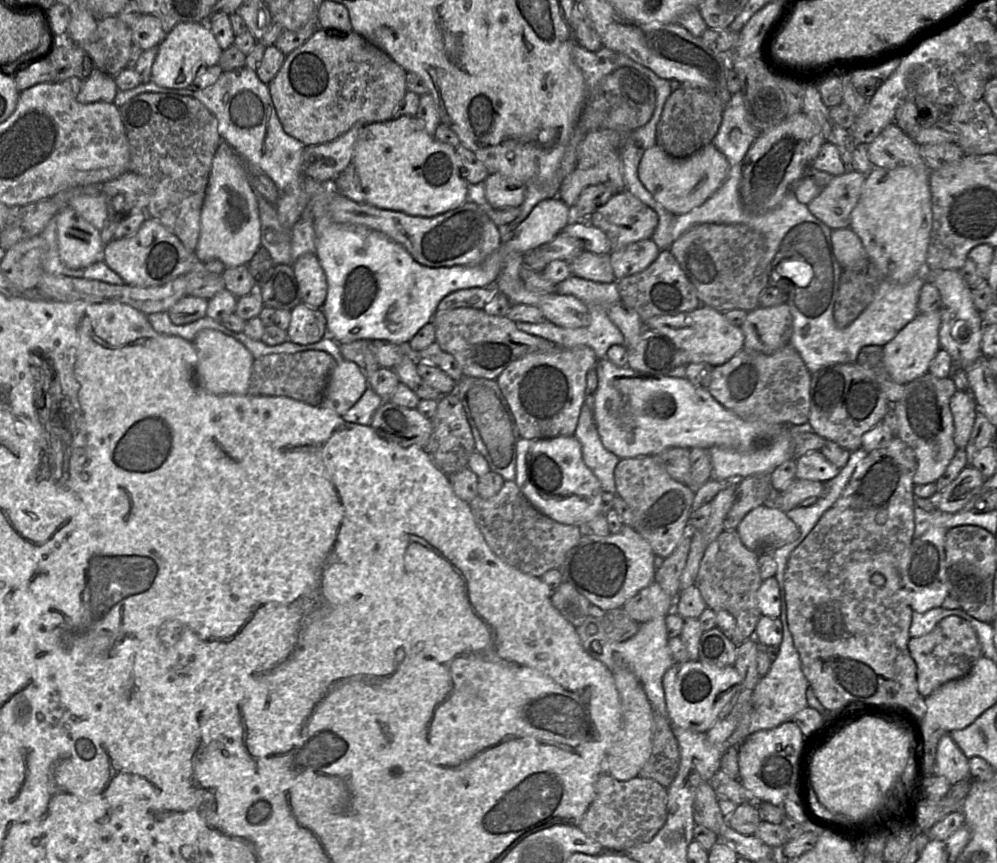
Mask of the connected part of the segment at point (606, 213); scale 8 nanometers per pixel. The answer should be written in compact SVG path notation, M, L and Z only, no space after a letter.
M624 189L598 207L588 222L608 236L612 251L615 251L630 243L651 238L658 225L658 215Z

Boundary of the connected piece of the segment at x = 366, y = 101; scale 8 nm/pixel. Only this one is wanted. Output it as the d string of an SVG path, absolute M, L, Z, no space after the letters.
M318 28L304 44L285 57L283 65L268 86L284 131L308 147L331 142L355 125L393 118L395 108L407 91L406 74L406 70L384 51L356 32Z

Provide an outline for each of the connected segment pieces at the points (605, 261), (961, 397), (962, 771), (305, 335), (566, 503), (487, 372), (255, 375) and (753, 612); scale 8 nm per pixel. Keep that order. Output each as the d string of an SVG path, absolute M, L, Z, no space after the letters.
M582 251L570 260L572 275L600 283L612 283L616 280L610 262L610 254L595 254Z
M956 390L950 401L954 421L954 442L965 449L977 416L977 403L971 391Z
M950 734L943 735L939 741L933 775L946 777L951 785L971 777L969 758Z
M300 303L291 310L289 327L286 330L291 342L306 345L320 341L327 335L326 319L322 309Z
M575 436L545 439L521 437L517 442L515 483L539 512L559 523L579 527L602 515L604 490L585 464L581 443Z
M460 307L435 312L430 323L434 326L435 342L442 351L455 358L463 376L496 379L513 361L531 353L550 352L560 347L553 341L520 331L516 322L506 316L488 315L484 309Z
M322 350L273 353L256 358L247 393L252 396L286 396L309 405L321 406L335 359Z
M723 530L708 545L695 582L708 607L716 612L725 610L734 617L736 632L731 640L737 646L754 637L755 628L762 616L757 604L757 591L762 583L758 559L759 552L748 549L737 530Z

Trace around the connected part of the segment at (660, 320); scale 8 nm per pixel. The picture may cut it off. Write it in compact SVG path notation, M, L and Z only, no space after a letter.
M700 305L676 315L654 316L643 321L644 328L668 336L688 357L689 363L706 362L713 366L726 363L744 348L744 334L739 326L730 324L724 312Z

